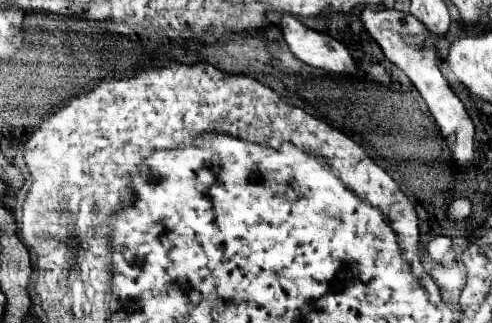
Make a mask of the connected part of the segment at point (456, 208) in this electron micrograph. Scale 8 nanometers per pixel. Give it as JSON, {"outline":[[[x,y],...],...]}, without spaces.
{"outline":[[[456,196],[456,198],[450,200],[448,210],[446,210],[446,216],[448,216],[450,220],[462,222],[462,220],[466,220],[470,214],[472,214],[472,202],[470,202],[468,198]]]}

